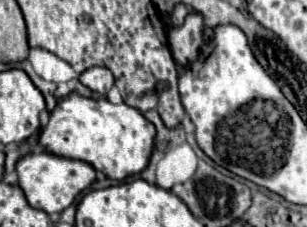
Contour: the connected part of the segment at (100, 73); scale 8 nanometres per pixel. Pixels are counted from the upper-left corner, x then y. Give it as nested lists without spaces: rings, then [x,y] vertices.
[[[90,67],[84,73],[80,73],[78,81],[82,85],[86,85],[92,91],[98,91],[100,95],[106,95],[110,91],[110,87],[114,85],[114,77],[106,67]]]

